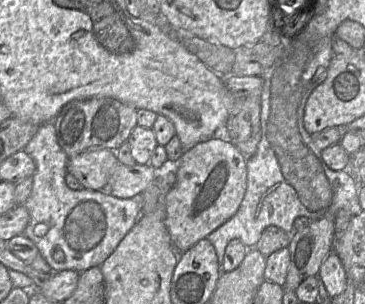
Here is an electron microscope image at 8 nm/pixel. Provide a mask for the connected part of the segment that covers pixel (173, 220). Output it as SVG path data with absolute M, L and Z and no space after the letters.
M223 133L184 151L179 161L171 165L174 173L174 184L166 195L166 226L171 241L178 252L187 251L236 213L247 186L246 162L247 158Z

